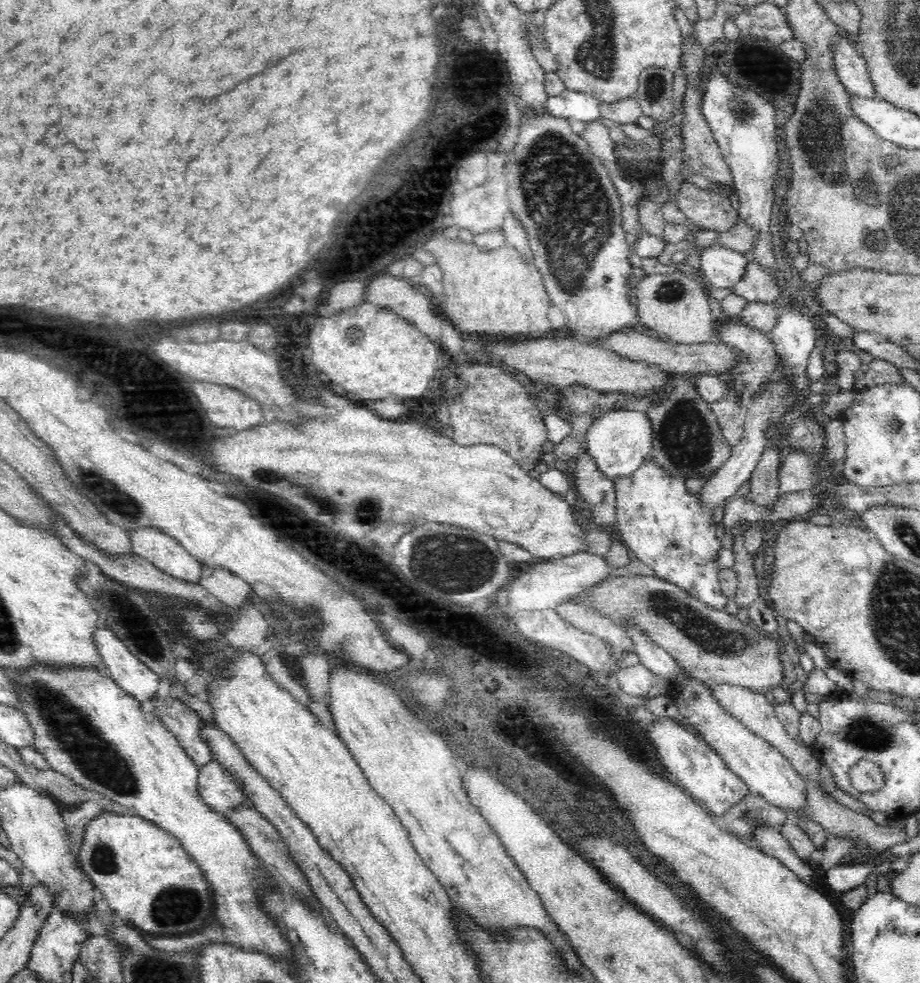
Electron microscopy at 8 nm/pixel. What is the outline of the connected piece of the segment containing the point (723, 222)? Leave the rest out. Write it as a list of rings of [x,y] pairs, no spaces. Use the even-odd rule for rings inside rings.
[[[689,181],[681,183],[675,202],[687,219],[705,231],[722,233],[731,230],[740,220],[728,197],[718,195],[716,189],[700,189]]]

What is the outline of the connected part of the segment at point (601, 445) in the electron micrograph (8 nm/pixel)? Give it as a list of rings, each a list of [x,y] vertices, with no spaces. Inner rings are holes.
[[[626,410],[602,415],[587,428],[586,448],[598,470],[610,481],[633,475],[648,459],[653,447],[653,430],[646,413]]]

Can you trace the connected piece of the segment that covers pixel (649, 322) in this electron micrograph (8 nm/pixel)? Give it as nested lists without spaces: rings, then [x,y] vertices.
[[[682,271],[643,275],[637,280],[634,300],[637,305],[639,326],[653,332],[660,339],[668,339],[685,345],[714,342],[716,322],[712,319],[708,295]]]

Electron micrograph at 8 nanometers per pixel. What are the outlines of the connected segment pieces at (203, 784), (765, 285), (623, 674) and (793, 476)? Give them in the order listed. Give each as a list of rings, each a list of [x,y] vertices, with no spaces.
[[[212,760],[198,770],[198,792],[200,799],[206,803],[206,807],[215,813],[226,814],[232,808],[246,804],[251,806],[246,799],[242,787],[234,781],[232,775]]]
[[[753,253],[746,254],[748,264],[742,274],[742,278],[733,287],[733,292],[746,298],[748,302],[759,300],[760,302],[774,303],[780,296],[781,289],[777,276],[767,266],[757,262]]]
[[[641,662],[616,672],[622,692],[630,696],[648,696],[654,686],[663,686],[659,678]]]
[[[786,452],[778,470],[778,488],[782,493],[810,490],[818,478],[818,469],[806,453]]]

